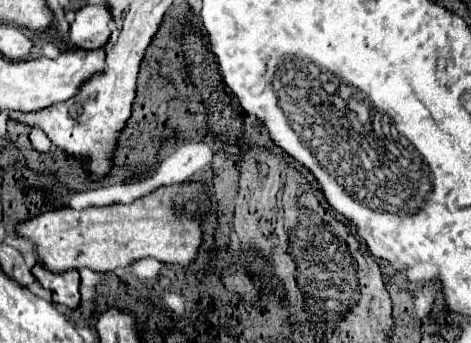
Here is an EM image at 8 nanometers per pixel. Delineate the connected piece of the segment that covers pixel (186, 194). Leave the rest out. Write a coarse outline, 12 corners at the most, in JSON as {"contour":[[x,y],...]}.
{"contour":[[200,184],[18,224],[50,272],[190,264]]}

